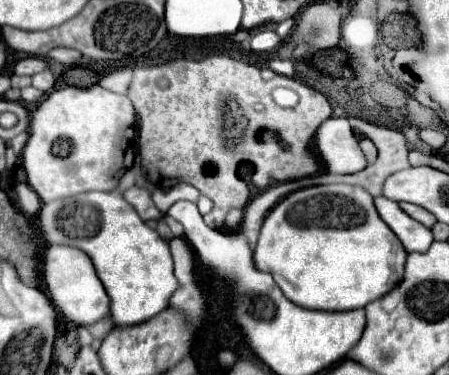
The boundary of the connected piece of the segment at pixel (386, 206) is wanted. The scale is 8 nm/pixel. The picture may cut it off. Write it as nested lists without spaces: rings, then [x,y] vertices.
[[[375,197],[375,209],[379,217],[389,225],[389,229],[399,237],[405,251],[427,251],[433,243],[433,233],[425,225],[413,221],[405,211],[399,209],[397,203],[387,197]]]

